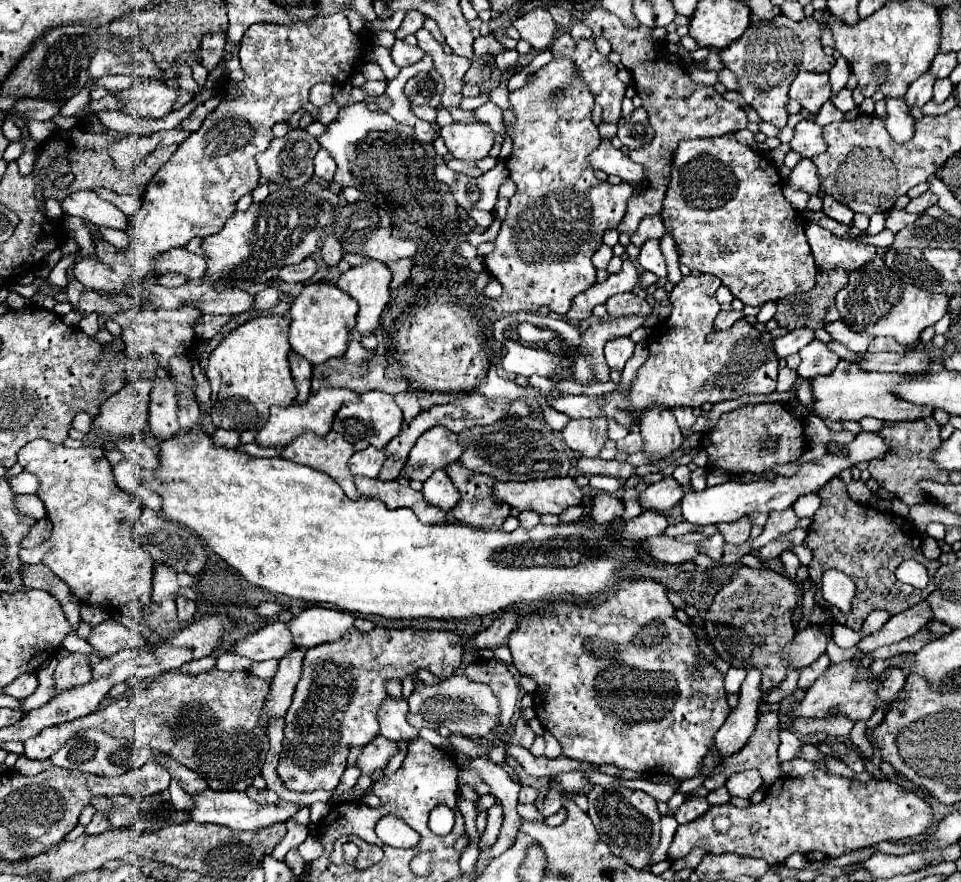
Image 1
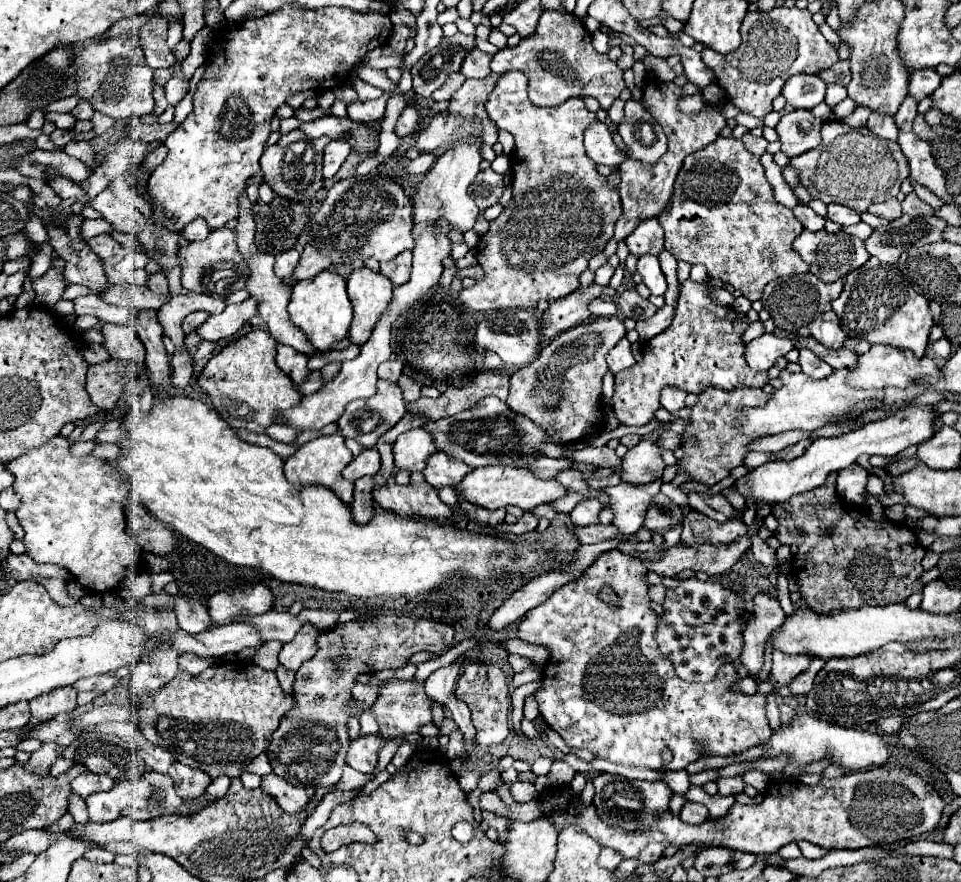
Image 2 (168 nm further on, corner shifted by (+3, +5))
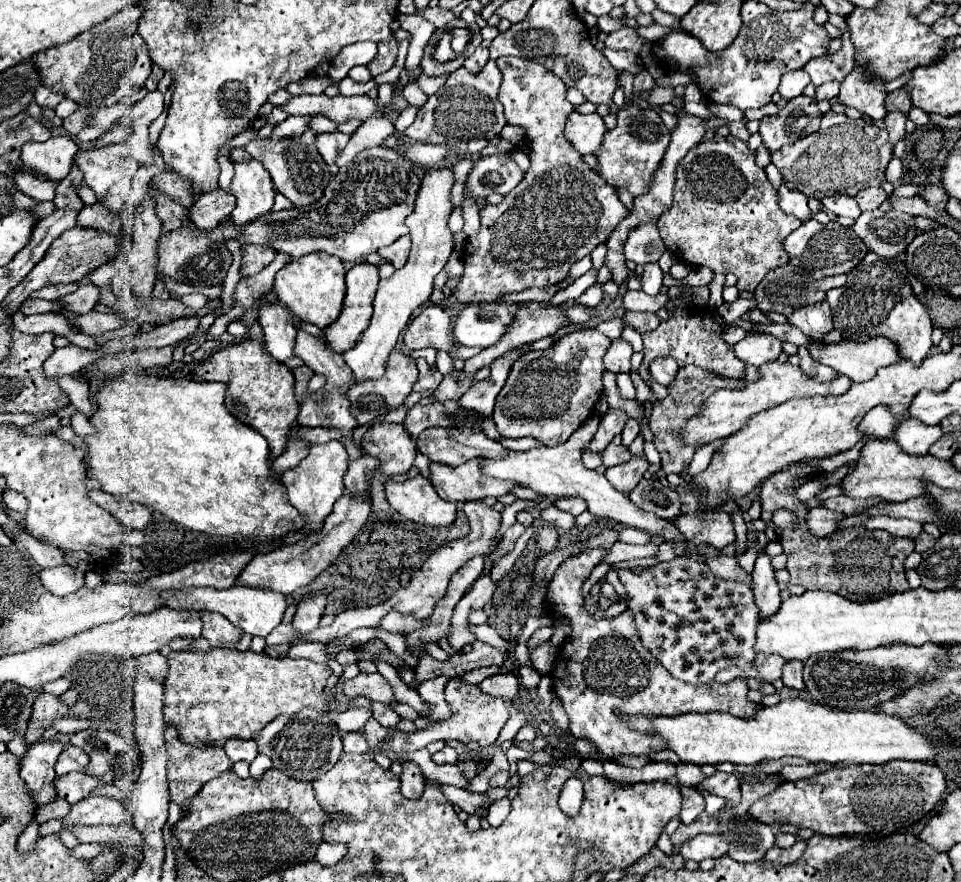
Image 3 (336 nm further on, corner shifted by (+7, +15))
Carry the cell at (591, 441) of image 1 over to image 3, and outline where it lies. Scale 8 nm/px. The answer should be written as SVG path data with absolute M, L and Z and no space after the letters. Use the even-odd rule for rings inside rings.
M584 328L560 336L552 348L526 352L510 370L510 376L496 398L494 422L502 436L538 438L546 446L566 442L592 414L602 394L602 356L610 346L610 338L596 328Z

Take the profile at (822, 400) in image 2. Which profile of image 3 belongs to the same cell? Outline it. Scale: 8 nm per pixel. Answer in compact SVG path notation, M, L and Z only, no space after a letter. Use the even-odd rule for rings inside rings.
M768 362L760 366L762 378L758 382L748 384L744 390L718 390L714 396L710 396L710 400L704 404L704 410L700 412L700 416L692 418L684 430L682 436L688 444L708 444L716 438L726 438L732 436L734 432L738 432L742 426L748 424L748 420L764 410L770 410L774 406L780 406L788 400L794 398L808 398L814 394L820 396L830 396L830 394L844 394L848 392L848 388L852 386L852 380L846 376L838 376L836 380L830 382L816 382L814 378L806 376L800 366L792 366L790 362Z

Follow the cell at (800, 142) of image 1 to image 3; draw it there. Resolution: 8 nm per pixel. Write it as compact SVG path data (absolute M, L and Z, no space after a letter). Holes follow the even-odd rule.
M796 96L788 100L786 106L776 114L760 120L760 134L764 146L774 152L784 144L804 138L820 128L820 110L814 98Z

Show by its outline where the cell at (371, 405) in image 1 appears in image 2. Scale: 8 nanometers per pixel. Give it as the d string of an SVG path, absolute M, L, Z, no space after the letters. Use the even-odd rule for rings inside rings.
M380 380L378 382L378 392L368 398L368 400L354 400L344 408L344 414L338 420L340 426L340 434L346 438L356 440L358 444L362 444L364 448L374 448L378 438L390 430L400 418L402 414L406 414L406 402L402 396L402 390L398 384L388 382L388 380Z

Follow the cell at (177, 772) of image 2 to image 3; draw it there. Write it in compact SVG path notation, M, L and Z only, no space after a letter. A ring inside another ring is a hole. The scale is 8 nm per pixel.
M166 726L166 754L168 754L166 770L168 770L168 784L170 784L170 800L176 802L184 812L188 810L190 798L208 780L212 780L232 768L230 760L226 760L226 754L222 752L222 748L212 748L212 746L210 748L190 748L178 740L176 728L168 728L168 726Z

